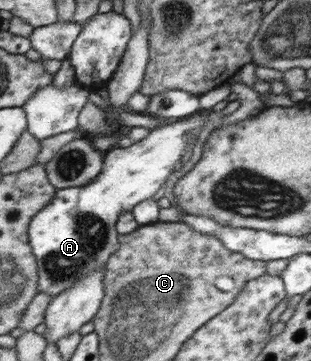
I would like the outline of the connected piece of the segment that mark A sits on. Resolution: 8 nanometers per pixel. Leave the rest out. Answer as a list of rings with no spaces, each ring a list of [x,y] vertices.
[[[195,113],[184,119],[166,121],[164,126],[152,130],[146,138],[128,148],[111,148],[105,155],[103,172],[89,184],[57,190],[52,202],[32,219],[29,226],[29,242],[39,266],[39,292],[46,292],[53,298],[72,288],[80,280],[88,278],[92,272],[107,268],[110,257],[121,248],[121,236],[117,230],[118,218],[124,214],[124,210],[132,212],[138,204],[151,199],[160,190],[170,177],[176,162],[180,162],[188,148],[188,133],[200,127],[203,120],[202,114]]]

